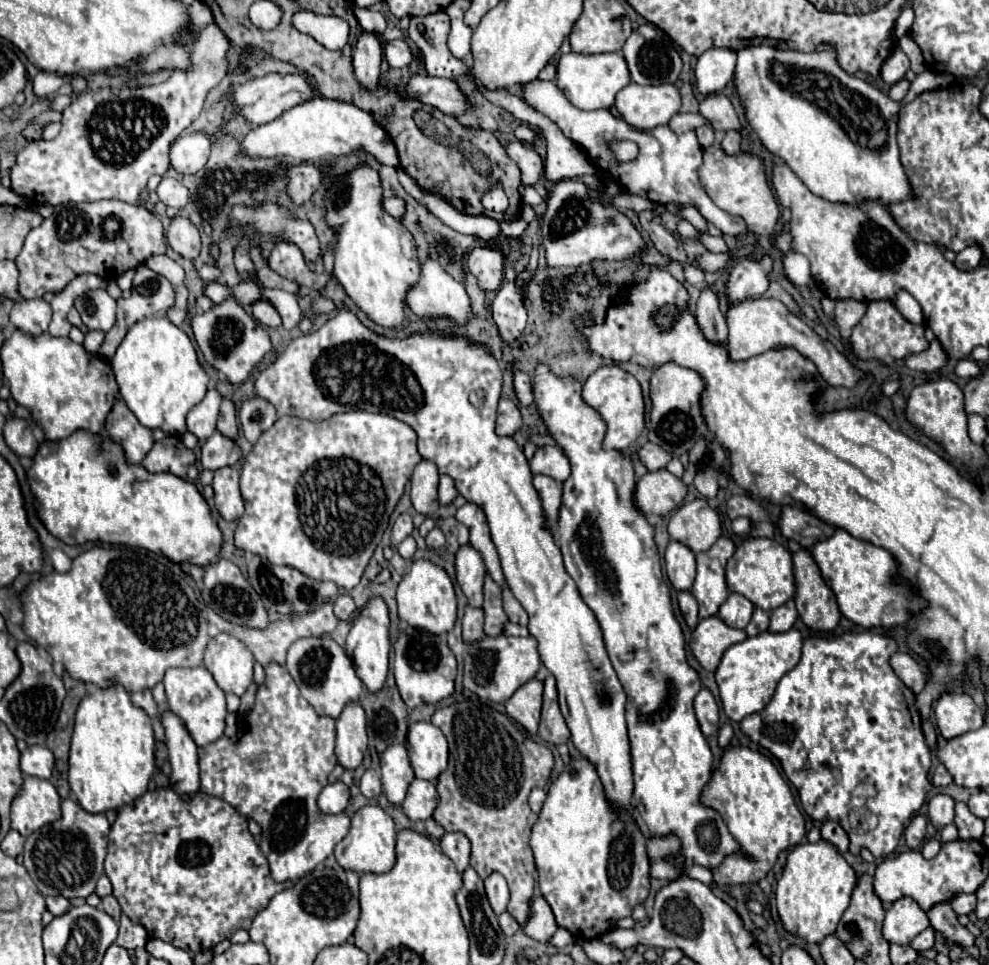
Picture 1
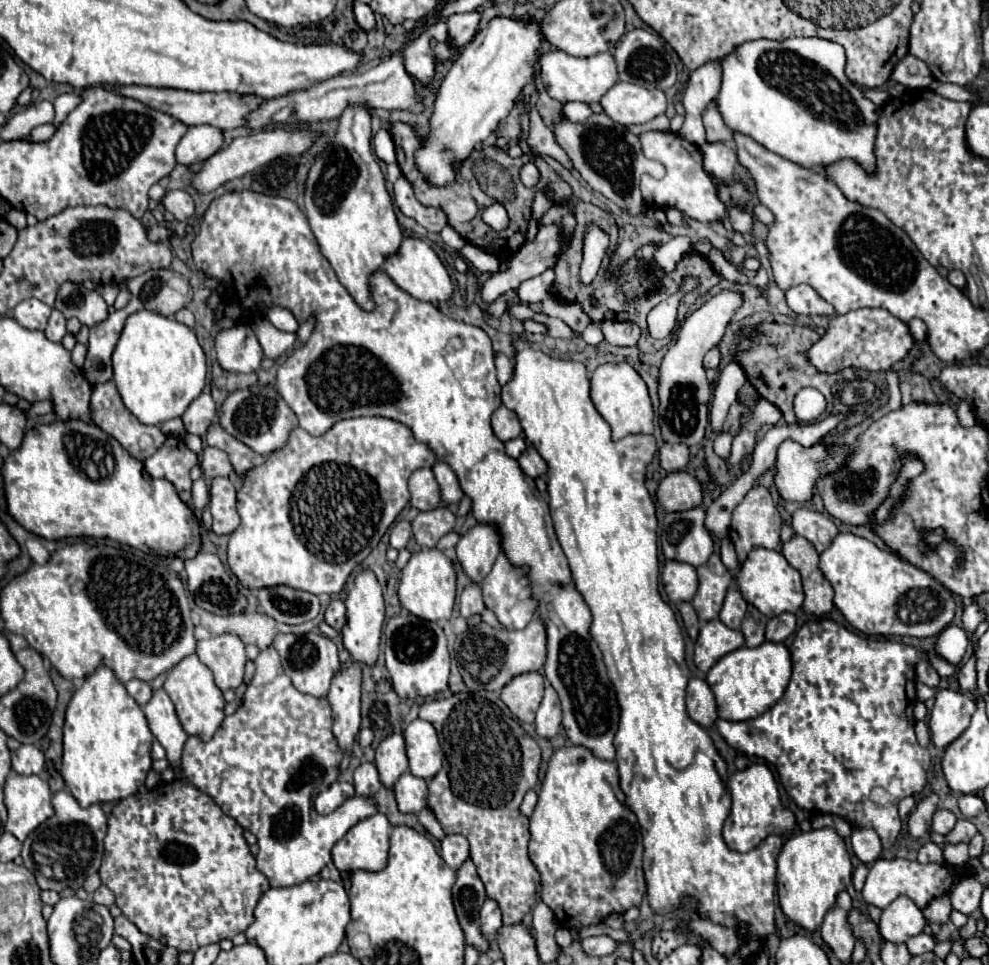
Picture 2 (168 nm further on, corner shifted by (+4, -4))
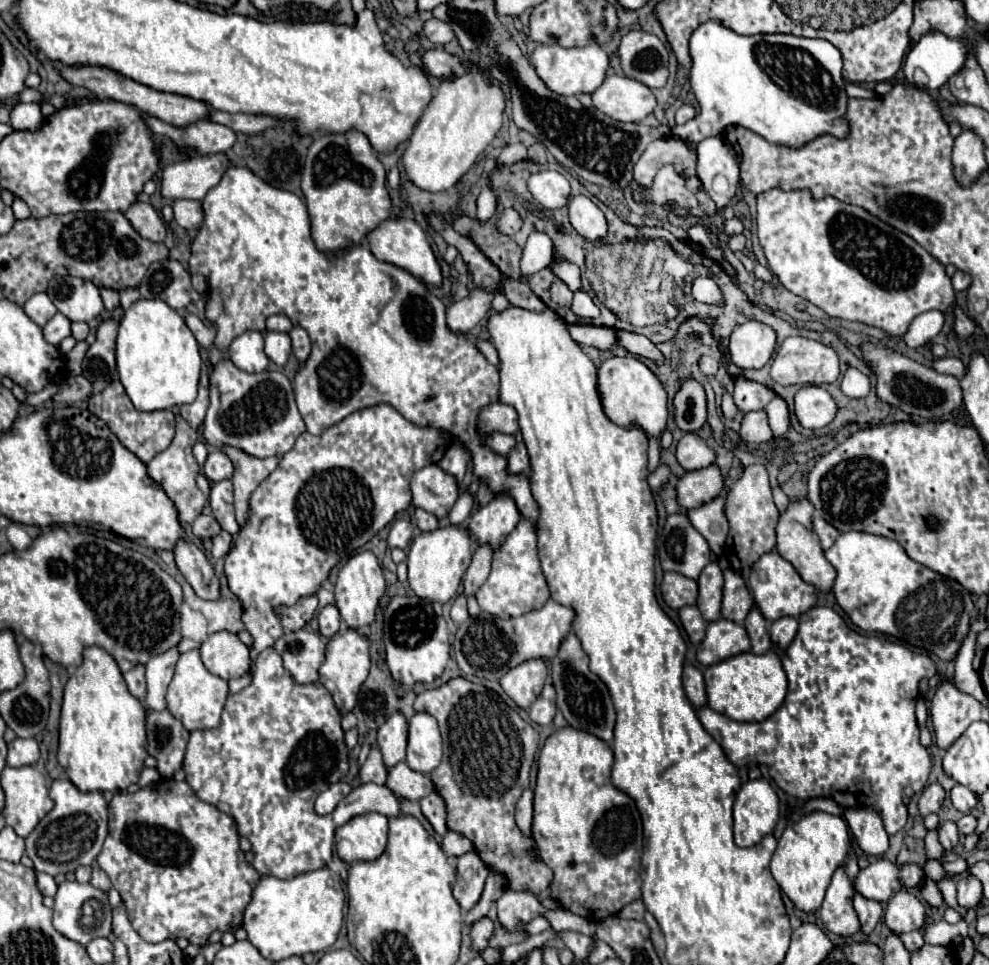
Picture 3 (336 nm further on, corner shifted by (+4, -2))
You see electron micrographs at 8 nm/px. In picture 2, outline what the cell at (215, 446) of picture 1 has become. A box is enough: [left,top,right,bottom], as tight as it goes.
[201,447,233,481]

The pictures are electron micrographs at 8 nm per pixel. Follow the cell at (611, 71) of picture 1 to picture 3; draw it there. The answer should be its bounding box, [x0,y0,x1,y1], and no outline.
[529,45,609,95]

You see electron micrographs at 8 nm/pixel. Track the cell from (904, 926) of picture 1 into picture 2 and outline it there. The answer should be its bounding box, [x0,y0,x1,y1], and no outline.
[879,895,927,943]

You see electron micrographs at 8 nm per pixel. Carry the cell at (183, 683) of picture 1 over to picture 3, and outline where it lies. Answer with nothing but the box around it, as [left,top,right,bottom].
[167,649,227,731]

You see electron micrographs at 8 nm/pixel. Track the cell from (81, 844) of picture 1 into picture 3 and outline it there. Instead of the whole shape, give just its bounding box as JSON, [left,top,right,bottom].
[25,779,107,877]

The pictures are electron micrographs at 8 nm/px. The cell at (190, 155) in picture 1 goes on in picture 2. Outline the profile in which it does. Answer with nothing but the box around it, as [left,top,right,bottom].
[177,125,223,165]

